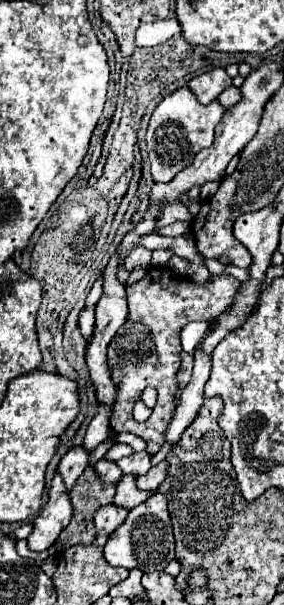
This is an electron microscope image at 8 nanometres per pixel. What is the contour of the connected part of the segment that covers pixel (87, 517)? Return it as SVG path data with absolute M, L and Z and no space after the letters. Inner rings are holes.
M88 466L82 472L82 476L76 480L74 488L70 490L70 502L74 506L74 514L72 514L70 524L62 530L54 546L70 548L76 544L94 542L96 538L94 512L100 506L110 504L114 494L116 494L116 484L104 486L104 482L98 482L98 474L94 474L94 468Z

